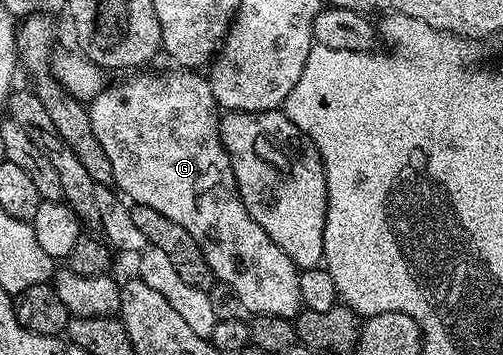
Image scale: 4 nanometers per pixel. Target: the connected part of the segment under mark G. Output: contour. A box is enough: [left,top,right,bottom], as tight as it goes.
[88,69,302,320]

